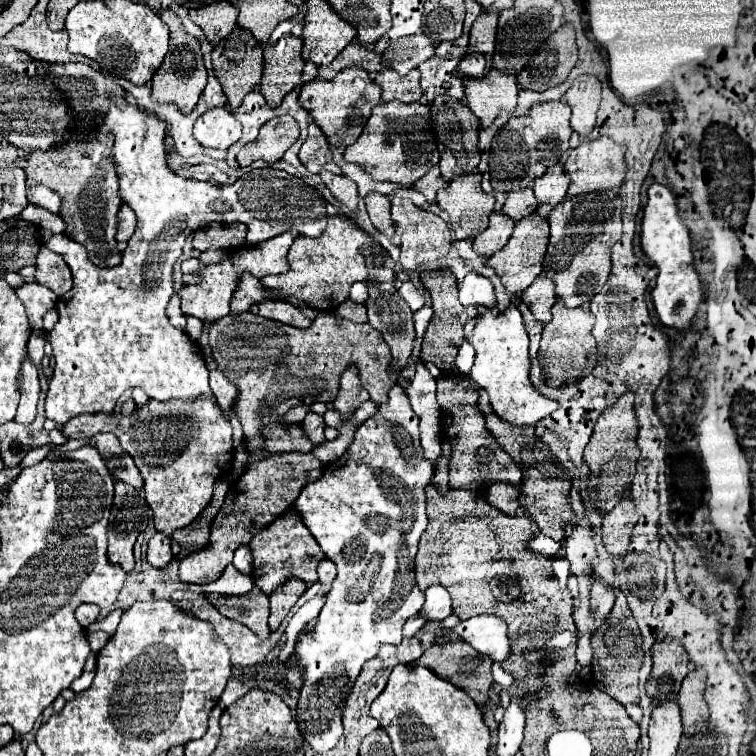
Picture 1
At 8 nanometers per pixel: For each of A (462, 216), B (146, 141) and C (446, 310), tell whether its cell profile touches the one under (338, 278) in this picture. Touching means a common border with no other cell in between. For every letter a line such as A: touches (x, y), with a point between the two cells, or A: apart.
A: apart
B: touches (323, 229)
C: apart

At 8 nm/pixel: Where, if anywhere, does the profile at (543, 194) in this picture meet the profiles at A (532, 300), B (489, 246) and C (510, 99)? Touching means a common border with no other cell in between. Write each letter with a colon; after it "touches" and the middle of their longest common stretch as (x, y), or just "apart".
A: apart
B: apart
C: apart

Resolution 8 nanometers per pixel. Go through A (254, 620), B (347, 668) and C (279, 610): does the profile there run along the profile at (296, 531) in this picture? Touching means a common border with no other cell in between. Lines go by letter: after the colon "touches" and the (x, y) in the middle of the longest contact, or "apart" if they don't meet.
A: touches (260, 590)
B: touches (309, 531)
C: touches (286, 581)

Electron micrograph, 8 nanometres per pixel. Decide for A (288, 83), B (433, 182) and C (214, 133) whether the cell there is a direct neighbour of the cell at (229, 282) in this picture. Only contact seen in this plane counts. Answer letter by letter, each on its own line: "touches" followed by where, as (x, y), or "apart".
A: apart
B: apart
C: apart

